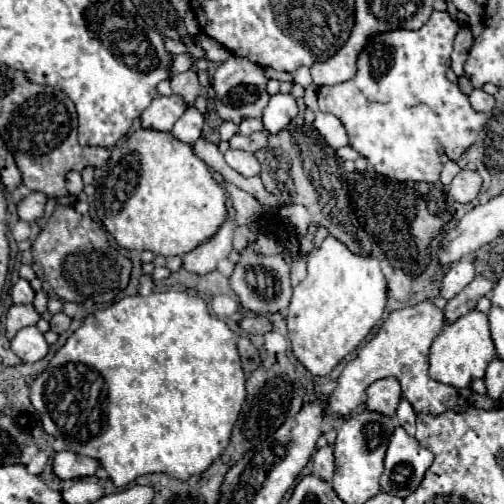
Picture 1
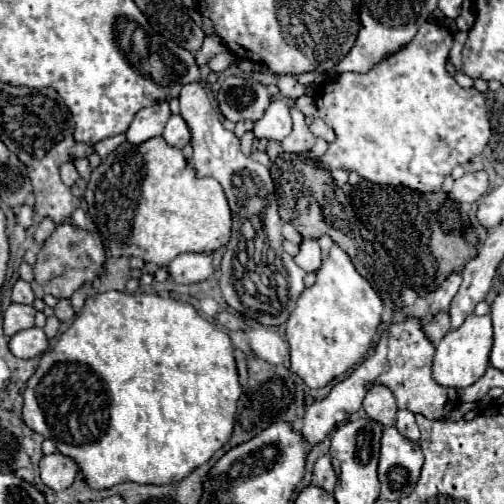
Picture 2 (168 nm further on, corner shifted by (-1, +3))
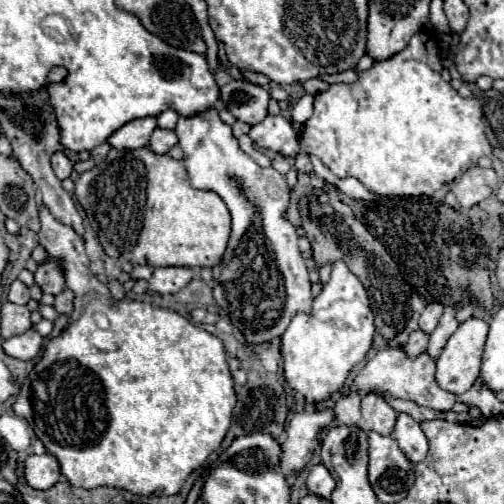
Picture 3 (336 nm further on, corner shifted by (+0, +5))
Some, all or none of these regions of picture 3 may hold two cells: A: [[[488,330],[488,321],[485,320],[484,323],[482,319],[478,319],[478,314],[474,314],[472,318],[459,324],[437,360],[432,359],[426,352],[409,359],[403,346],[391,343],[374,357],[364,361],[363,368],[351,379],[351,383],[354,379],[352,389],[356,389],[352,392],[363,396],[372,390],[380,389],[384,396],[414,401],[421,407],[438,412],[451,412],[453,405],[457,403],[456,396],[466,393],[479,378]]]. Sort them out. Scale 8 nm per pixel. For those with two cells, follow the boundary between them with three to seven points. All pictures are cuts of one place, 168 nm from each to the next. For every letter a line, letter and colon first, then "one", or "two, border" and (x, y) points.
A: two, border (435, 360), (434, 378), (436, 382), (442, 388), (456, 395)

